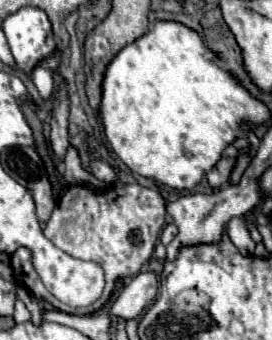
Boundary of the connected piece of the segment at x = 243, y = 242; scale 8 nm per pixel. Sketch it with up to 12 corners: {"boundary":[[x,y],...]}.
{"boundary":[[244,217],[227,225],[229,237],[243,255],[255,251]]}

